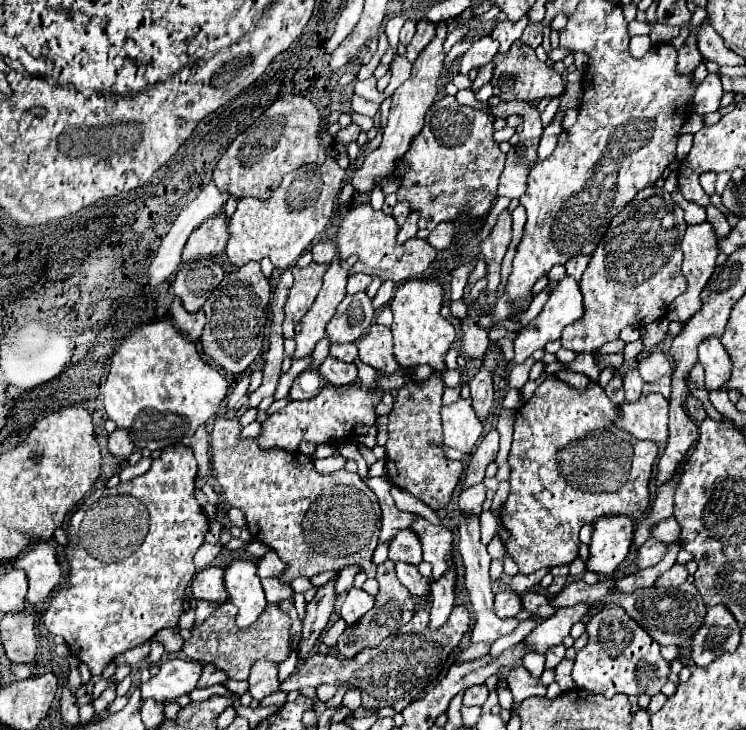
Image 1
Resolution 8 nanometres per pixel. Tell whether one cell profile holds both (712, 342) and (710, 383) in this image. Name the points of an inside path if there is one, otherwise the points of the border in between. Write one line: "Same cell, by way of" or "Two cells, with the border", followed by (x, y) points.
Same cell, by way of (710, 363)

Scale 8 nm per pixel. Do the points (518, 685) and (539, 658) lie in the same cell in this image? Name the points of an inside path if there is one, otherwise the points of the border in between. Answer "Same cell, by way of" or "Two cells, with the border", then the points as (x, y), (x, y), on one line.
Two cells, with the border (521, 663), (522, 666), (525, 667), (525, 669), (527, 669), (527, 671), (529, 671), (529, 673), (535, 679), (539, 679)

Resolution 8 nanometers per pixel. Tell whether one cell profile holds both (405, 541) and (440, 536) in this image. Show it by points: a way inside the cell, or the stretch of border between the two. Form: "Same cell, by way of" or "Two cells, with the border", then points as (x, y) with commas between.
Two cells, with the border (410, 528), (410, 530), (412, 530), (412, 532), (415, 535), (417, 535), (419, 541), (421, 542), (422, 560)

